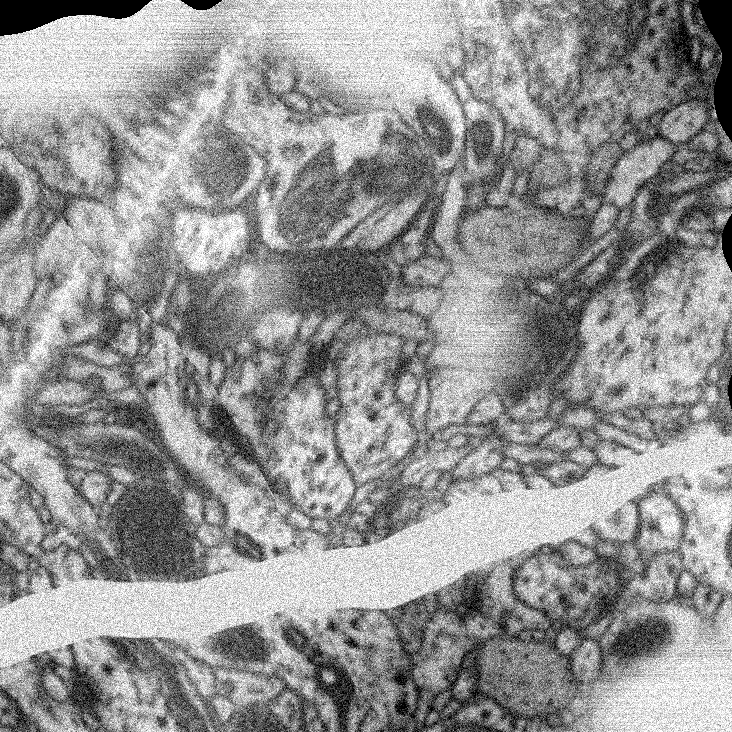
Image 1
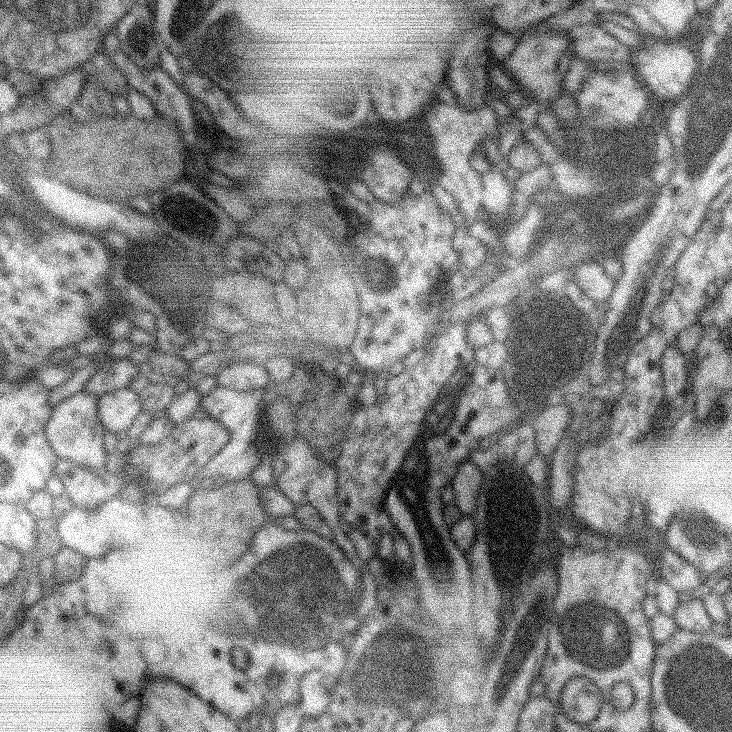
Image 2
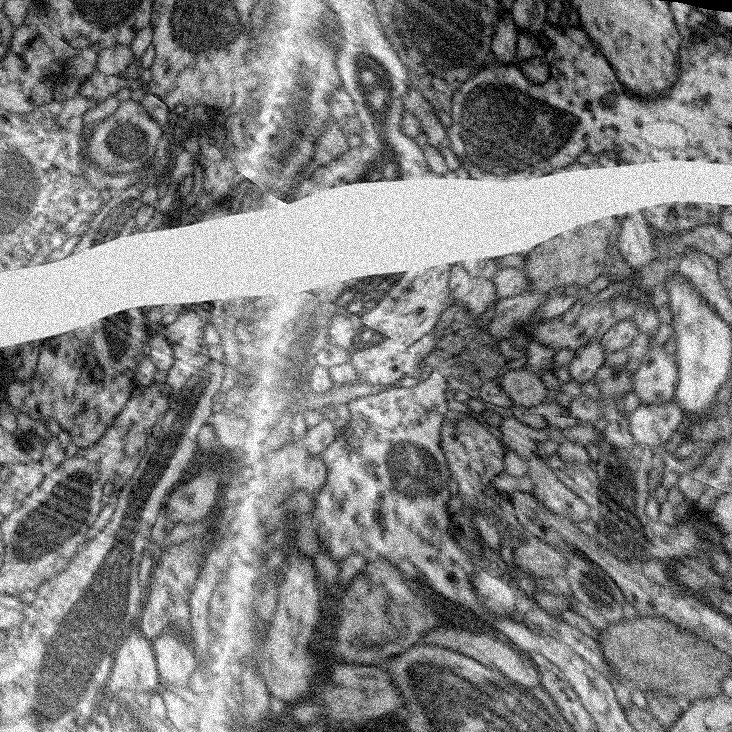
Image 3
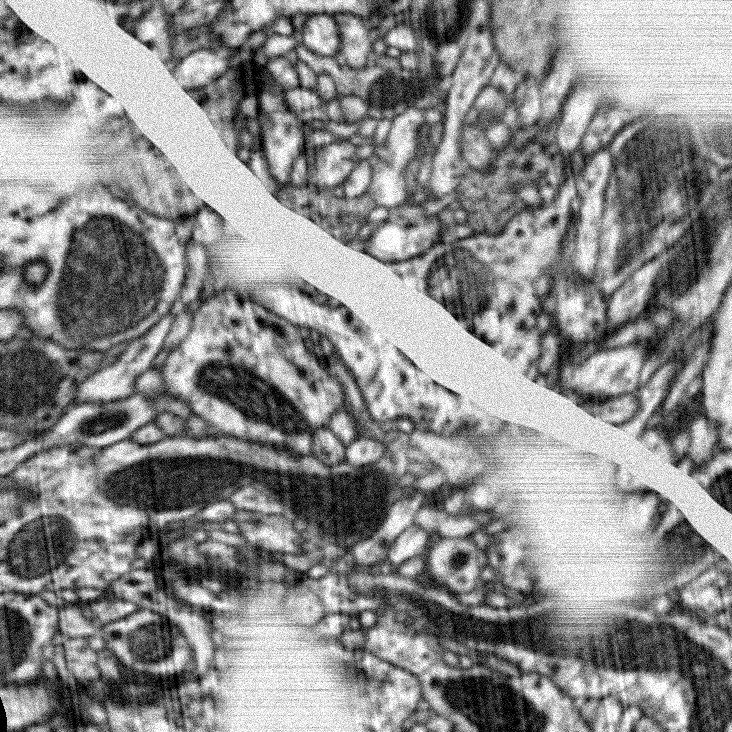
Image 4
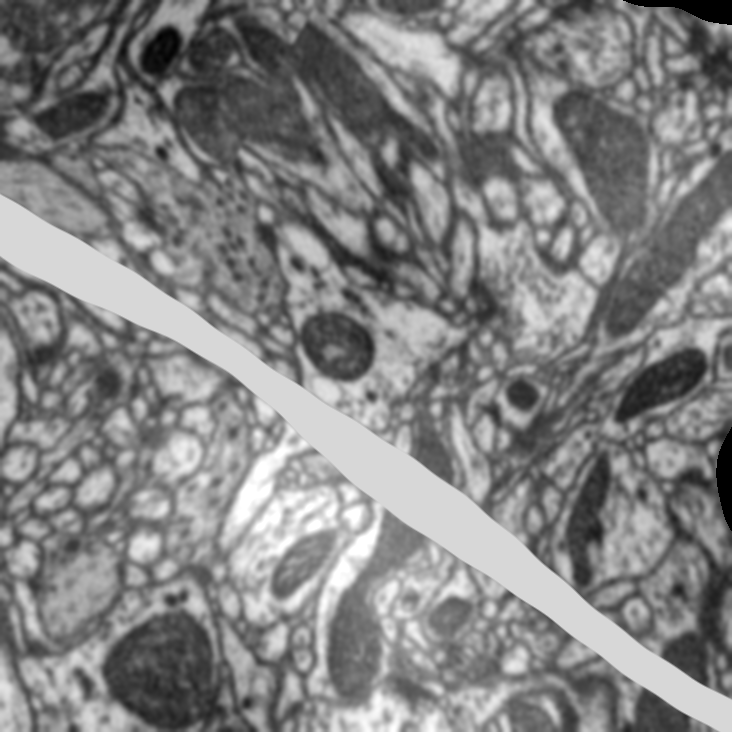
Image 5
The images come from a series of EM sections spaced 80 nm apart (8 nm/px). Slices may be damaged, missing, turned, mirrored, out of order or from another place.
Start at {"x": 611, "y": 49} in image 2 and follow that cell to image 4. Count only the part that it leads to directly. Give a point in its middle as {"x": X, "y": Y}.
{"x": 636, "y": 509}

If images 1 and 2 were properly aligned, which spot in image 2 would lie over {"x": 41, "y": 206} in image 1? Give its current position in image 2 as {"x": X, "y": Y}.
{"x": 610, "y": 11}

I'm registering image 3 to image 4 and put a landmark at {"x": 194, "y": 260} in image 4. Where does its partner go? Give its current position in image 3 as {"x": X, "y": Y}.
{"x": 497, "y": 270}

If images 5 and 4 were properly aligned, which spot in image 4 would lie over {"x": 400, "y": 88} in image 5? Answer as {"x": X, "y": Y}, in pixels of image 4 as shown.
{"x": 702, "y": 319}

